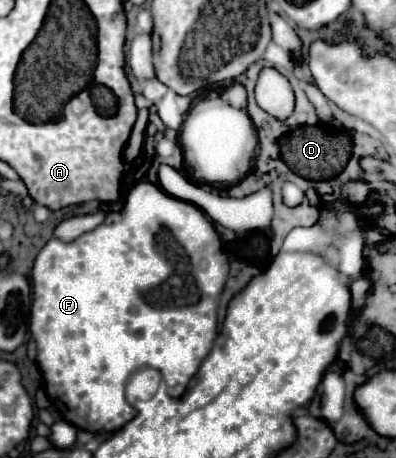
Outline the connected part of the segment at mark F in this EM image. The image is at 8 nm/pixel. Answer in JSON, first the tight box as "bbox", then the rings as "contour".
{"bbox":[31,183,229,433],"contour":[[[137,183],[127,199],[125,199],[125,207],[121,211],[121,221],[111,223],[111,225],[99,225],[97,229],[81,235],[79,239],[65,243],[59,239],[51,239],[41,253],[35,259],[33,271],[31,271],[31,279],[33,279],[33,307],[31,307],[31,335],[37,343],[37,363],[39,369],[43,373],[43,381],[45,381],[45,391],[49,395],[49,399],[53,401],[53,405],[57,407],[57,411],[61,413],[61,417],[65,421],[69,421],[71,425],[75,425],[77,429],[89,431],[89,433],[99,433],[99,431],[117,431],[121,429],[125,423],[129,423],[135,417],[135,409],[131,405],[127,405],[125,399],[125,385],[129,381],[129,377],[143,367],[153,367],[157,369],[165,383],[167,383],[167,393],[171,397],[181,397],[181,393],[185,391],[185,385],[189,383],[189,377],[193,377],[193,373],[197,373],[201,361],[207,357],[207,353],[213,347],[215,337],[220,333],[218,331],[218,309],[217,301],[221,295],[221,289],[227,281],[227,271],[229,271],[229,257],[223,251],[221,239],[217,235],[217,231],[213,229],[211,221],[207,219],[207,215],[203,213],[203,209],[199,209],[197,205],[189,203],[189,201],[181,201],[177,197],[171,197],[169,193],[165,193],[163,189],[159,189],[153,183]]]}

